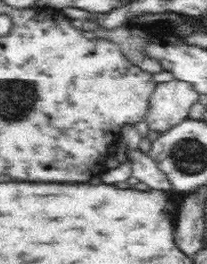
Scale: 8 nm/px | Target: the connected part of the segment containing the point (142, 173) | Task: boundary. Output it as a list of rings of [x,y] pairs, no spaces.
[[[124,148],[124,153],[126,153],[127,159],[131,159],[132,177],[140,179],[148,187],[163,189],[173,193],[166,174],[158,168],[157,161],[150,157],[149,152],[144,153],[140,149]]]

